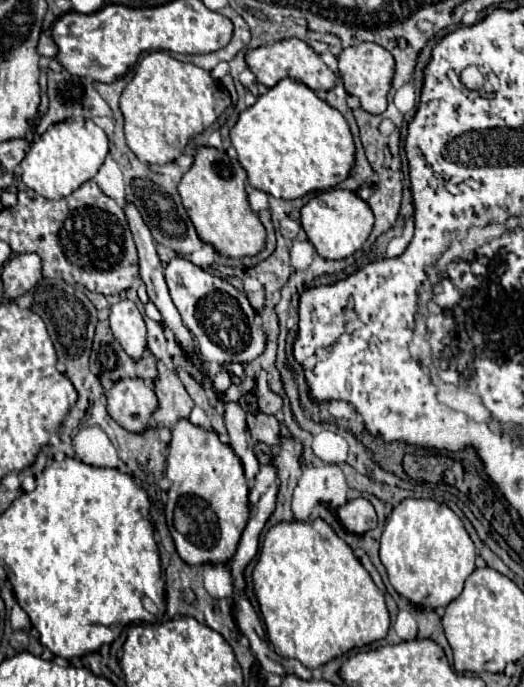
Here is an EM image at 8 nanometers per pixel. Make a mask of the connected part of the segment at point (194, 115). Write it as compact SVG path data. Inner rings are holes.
M163 51L147 53L119 101L125 117L127 145L139 161L159 165L175 161L187 141L207 129L229 103L229 91L225 89L223 99L223 83L213 79L209 71L193 63L177 61Z

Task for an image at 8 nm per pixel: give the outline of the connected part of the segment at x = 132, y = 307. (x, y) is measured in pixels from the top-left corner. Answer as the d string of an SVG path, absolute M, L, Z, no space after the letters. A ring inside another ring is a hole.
M121 299L119 303L111 305L109 325L123 351L131 355L131 359L139 361L147 349L147 329L137 305L129 299Z

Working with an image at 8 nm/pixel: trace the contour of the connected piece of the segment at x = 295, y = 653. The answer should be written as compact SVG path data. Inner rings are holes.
M315 519L311 523L291 521L271 527L253 569L253 589L267 627L267 637L275 651L281 657L299 659L307 669L317 669L331 659L343 657L355 647L379 641L389 629L389 613L383 593L353 555L351 547L347 547L323 519Z

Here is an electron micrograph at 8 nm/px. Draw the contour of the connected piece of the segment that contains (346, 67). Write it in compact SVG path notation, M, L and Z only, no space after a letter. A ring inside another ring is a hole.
M359 43L343 49L341 55L337 57L337 63L345 89L361 101L361 107L369 113L383 113L387 109L387 91L391 87L391 77L395 67L391 53L379 47L377 43Z

